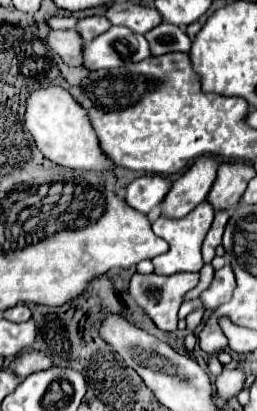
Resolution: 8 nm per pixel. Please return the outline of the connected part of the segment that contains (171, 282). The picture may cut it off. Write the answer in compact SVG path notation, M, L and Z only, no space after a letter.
M180 272L172 276L156 274L134 274L130 280L128 294L138 306L146 310L152 322L166 332L174 332L178 324L178 308L182 296L198 284L198 274Z

